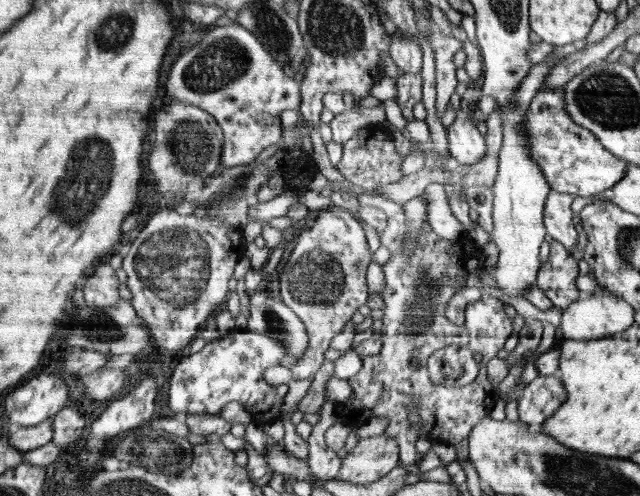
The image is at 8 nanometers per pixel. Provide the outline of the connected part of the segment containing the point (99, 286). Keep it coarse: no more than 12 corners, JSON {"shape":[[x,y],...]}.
{"shape":[[108,260],[96,266],[82,293],[90,306],[120,300],[120,281]]}

